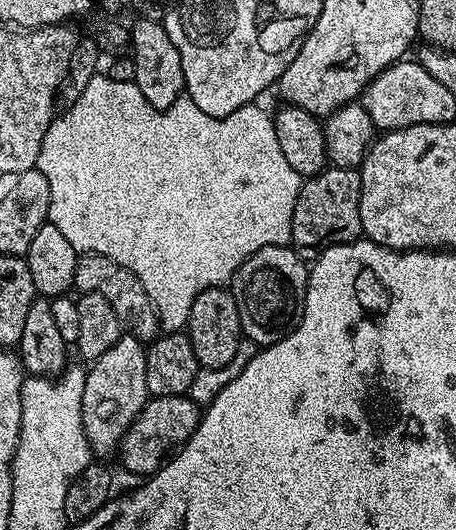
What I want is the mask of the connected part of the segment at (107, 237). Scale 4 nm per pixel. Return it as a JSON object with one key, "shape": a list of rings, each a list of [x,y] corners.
{"shape":[[[96,74],[89,78],[89,86],[81,90],[81,98],[69,105],[64,116],[63,113],[56,115],[49,130],[45,130],[37,167],[41,174],[45,174],[45,182],[49,182],[49,223],[57,226],[61,234],[65,234],[69,246],[73,246],[76,253],[95,252],[98,256],[104,256],[128,268],[141,282],[141,286],[145,286],[145,294],[149,294],[153,302],[164,333],[184,331],[189,310],[193,310],[197,294],[210,288],[224,287],[254,252],[265,246],[287,246],[291,243],[293,206],[297,202],[304,177],[299,176],[297,170],[289,166],[289,162],[285,162],[285,154],[281,154],[281,145],[277,142],[272,113],[267,113],[259,106],[252,102],[233,110],[233,114],[228,116],[210,116],[205,114],[205,110],[197,110],[197,102],[184,94],[175,99],[173,106],[154,108],[149,106],[149,102],[145,102],[145,94],[141,94],[141,90],[133,82],[117,82],[105,74]]]}

